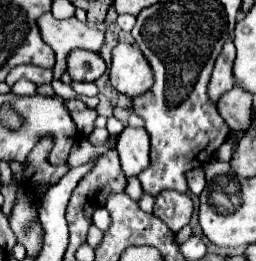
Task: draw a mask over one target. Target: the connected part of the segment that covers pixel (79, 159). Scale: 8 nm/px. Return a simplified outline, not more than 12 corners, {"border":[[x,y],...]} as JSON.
{"border":[[116,136],[109,145],[94,146],[80,138],[68,156],[70,168],[88,162],[113,148]]}

